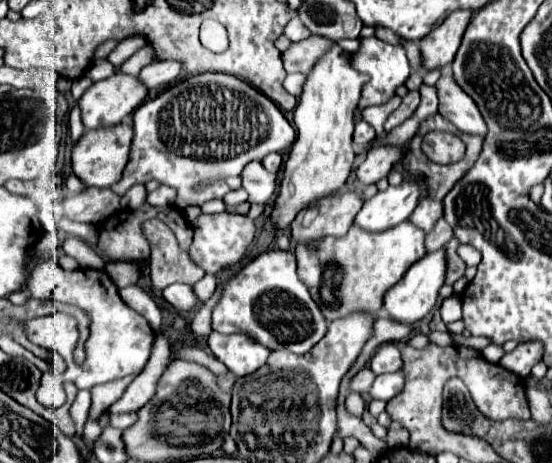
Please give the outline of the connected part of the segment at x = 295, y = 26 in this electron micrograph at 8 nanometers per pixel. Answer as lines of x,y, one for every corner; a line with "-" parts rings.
291,18
291,20
287,22
287,26
285,26
285,36
287,36
291,42
301,42
301,40
309,38
311,34
309,34
309,30
303,26
301,20

